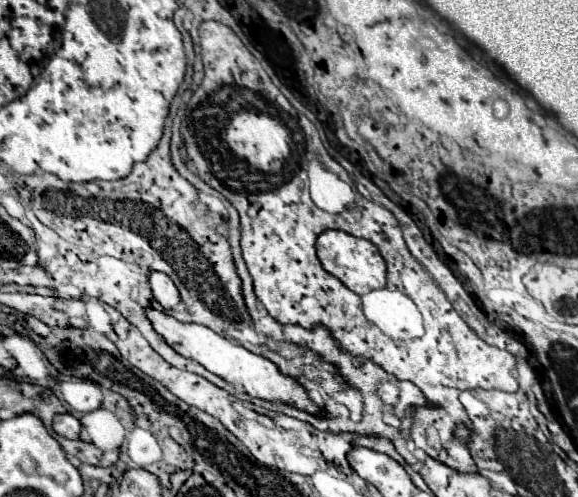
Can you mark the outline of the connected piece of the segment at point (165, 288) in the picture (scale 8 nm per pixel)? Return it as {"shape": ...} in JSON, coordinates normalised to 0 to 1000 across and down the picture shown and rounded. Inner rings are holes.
{"shape":[[[261,551],[258,559],[258,571],[261,571],[261,584],[265,584],[265,596],[268,604],[292,628],[292,624],[303,624],[313,608],[313,596],[310,596],[310,584],[303,579],[299,563],[289,555],[289,551]]]}

